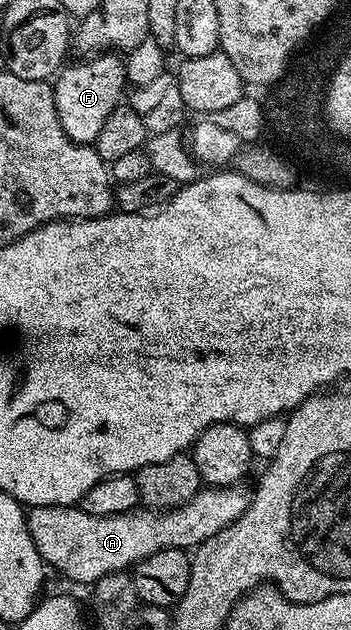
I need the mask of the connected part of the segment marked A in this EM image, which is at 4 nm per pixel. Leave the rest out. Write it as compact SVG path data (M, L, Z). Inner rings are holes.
M238 482L226 487L203 486L199 488L193 498L181 504L179 508L155 510L139 506L133 512L112 514L111 516L88 514L81 506L30 508L26 525L32 534L32 542L36 546L36 550L53 571L55 568L56 571L63 572L68 579L75 580L78 584L93 586L100 578L104 578L108 574L133 569L135 564L139 564L152 554L163 552L169 548L193 550L208 538L212 538L212 534L220 534L220 530L224 530L232 522L236 522L236 518L240 518L240 514L244 514L244 510L248 510L252 492L249 487L247 489L241 487L244 486Z

